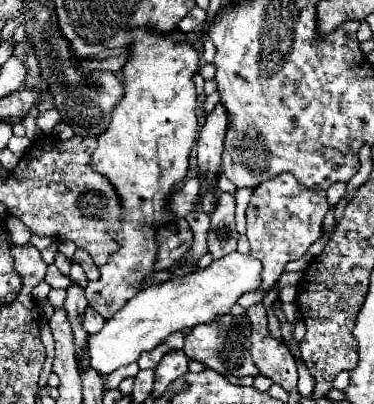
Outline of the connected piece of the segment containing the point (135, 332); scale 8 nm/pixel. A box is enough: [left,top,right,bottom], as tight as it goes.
[84,252,262,376]

